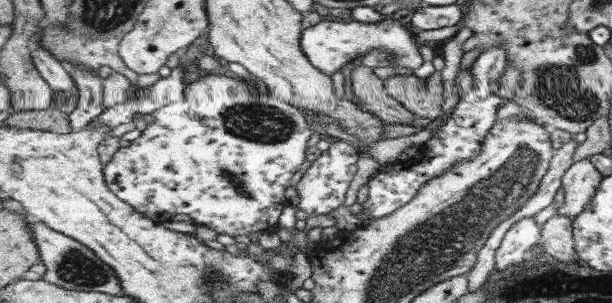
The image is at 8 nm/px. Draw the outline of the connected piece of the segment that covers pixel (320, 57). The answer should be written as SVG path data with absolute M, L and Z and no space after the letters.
M385 19L376 23L363 23L359 21L337 22L323 20L311 28L302 32L302 49L319 70L333 76L339 72L345 64L352 60L367 56L371 50L376 48L390 52L392 56L391 67L404 66L417 70L423 66L423 58L419 52L415 32L410 31L401 22L394 19Z

